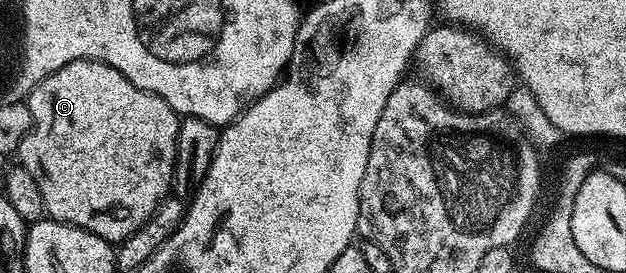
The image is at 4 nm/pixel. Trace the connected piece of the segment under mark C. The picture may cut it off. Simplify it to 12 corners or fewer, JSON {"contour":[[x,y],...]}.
{"contour":[[107,63],[29,92],[19,164],[104,241],[170,196],[181,117]]}

